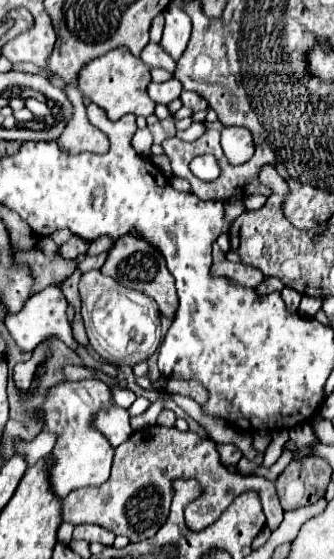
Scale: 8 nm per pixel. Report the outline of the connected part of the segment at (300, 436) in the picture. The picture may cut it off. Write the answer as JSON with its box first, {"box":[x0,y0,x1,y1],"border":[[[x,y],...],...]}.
{"box":[289,423,315,447],"border":[[[308,423],[298,424],[297,427],[289,429],[289,438],[298,447],[310,446],[315,440],[313,431]]]}

